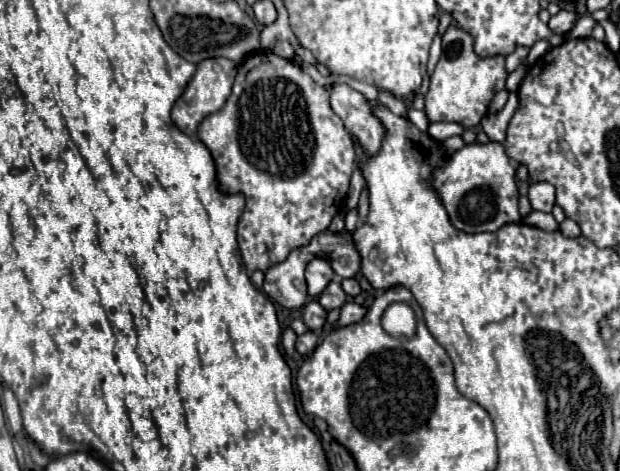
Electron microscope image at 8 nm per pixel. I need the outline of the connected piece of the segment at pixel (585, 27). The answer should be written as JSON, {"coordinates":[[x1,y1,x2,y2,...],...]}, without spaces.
{"coordinates":[[583,16,583,20,579,20,579,24,575,24,575,28,567,34,567,38,569,40,573,40,573,38,587,38,587,36,591,36,591,30,593,30,595,24,597,22,591,16]]}

